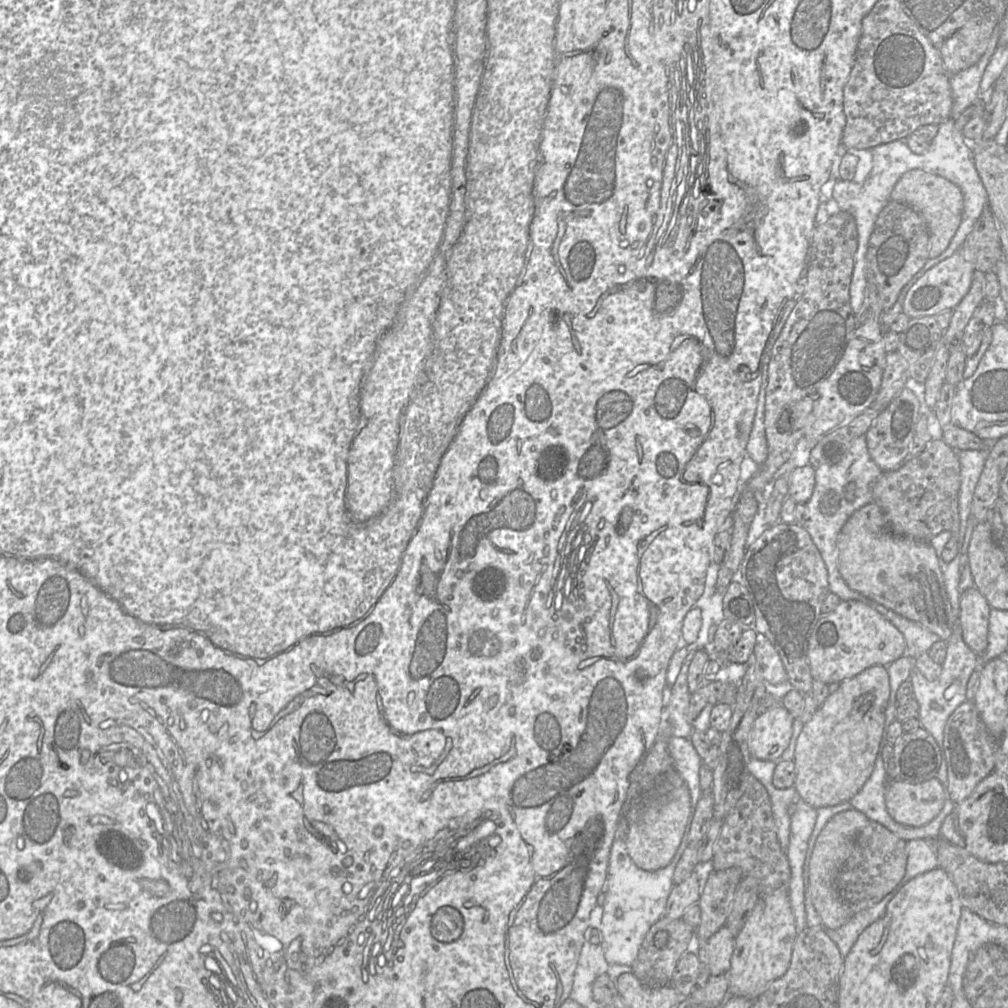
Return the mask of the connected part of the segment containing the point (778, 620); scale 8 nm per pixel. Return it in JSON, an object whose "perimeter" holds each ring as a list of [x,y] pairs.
{"perimeter":[[[777,522],[768,527],[753,544],[745,549],[738,572],[741,575],[741,584],[748,589],[754,602],[753,629],[764,635],[774,646],[787,673],[787,681],[793,688],[803,695],[809,694],[813,683],[807,660],[809,640],[823,615],[821,612],[823,598],[830,592],[825,563],[809,533],[796,523]]]}

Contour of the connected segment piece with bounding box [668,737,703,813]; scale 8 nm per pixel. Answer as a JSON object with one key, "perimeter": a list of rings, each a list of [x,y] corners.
{"perimeter":[[[671,737],[668,743],[674,769],[687,785],[691,796],[691,813],[694,813],[702,791],[699,770],[703,759],[698,755],[690,739]]]}

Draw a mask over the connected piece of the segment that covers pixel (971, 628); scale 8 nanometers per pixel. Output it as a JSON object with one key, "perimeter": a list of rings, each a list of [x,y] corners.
{"perimeter":[[[976,587],[960,594],[959,605],[959,622],[963,640],[977,656],[980,656],[988,644],[991,607]]]}

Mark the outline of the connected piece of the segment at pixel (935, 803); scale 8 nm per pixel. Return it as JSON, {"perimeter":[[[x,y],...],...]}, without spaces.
{"perimeter":[[[937,778],[912,784],[888,782],[885,805],[889,815],[899,824],[920,827],[931,822],[942,810],[947,793]]]}

